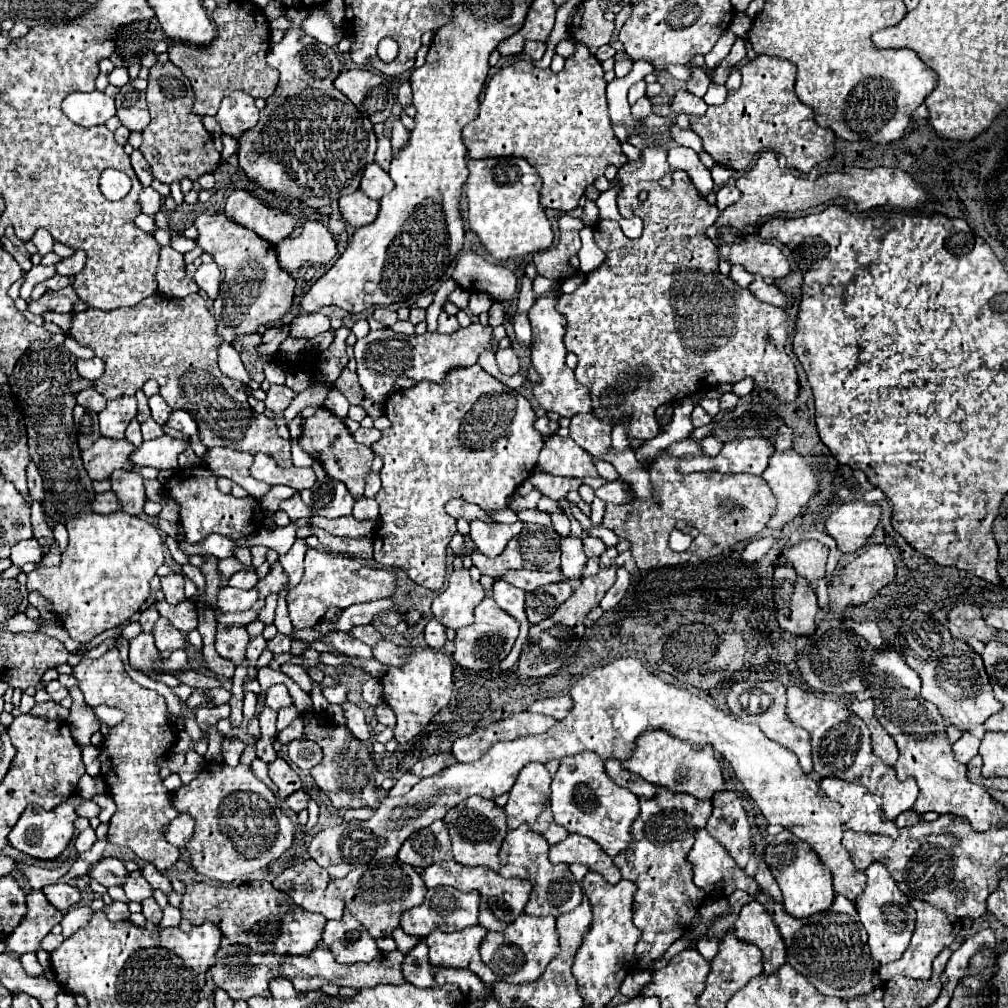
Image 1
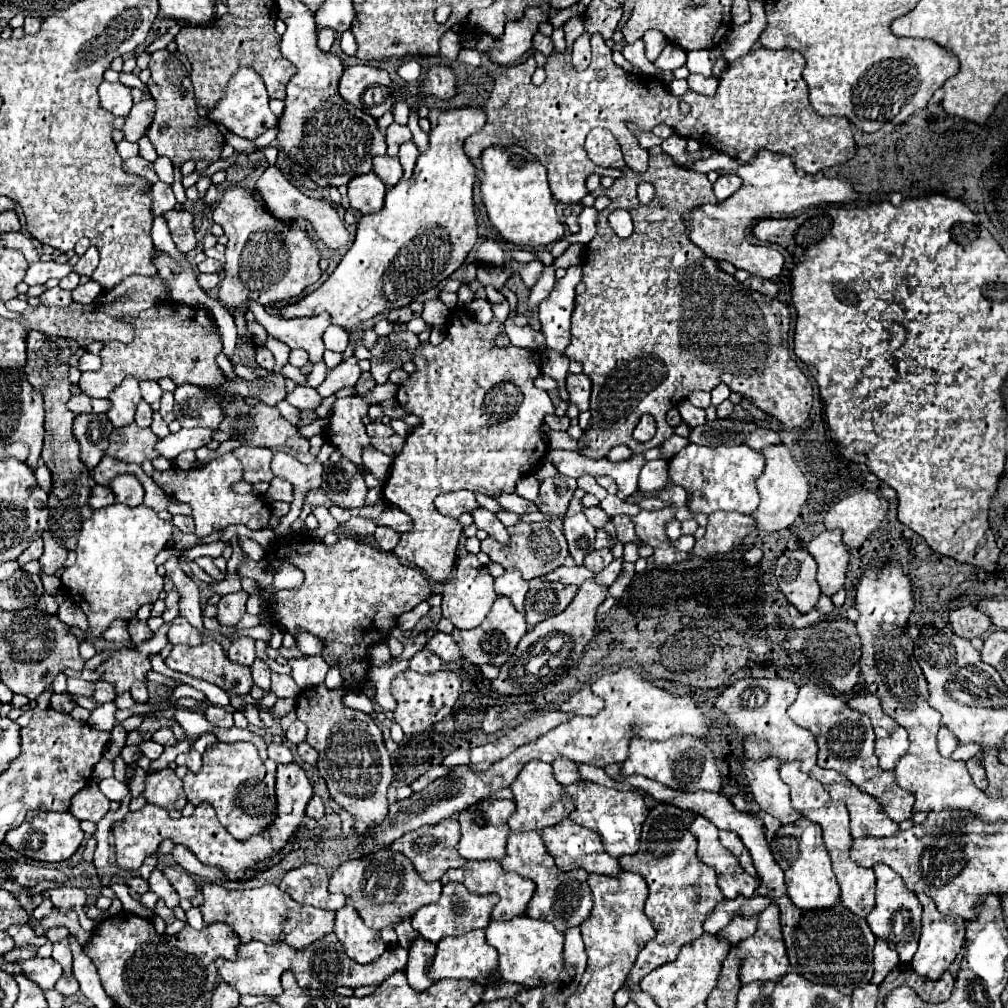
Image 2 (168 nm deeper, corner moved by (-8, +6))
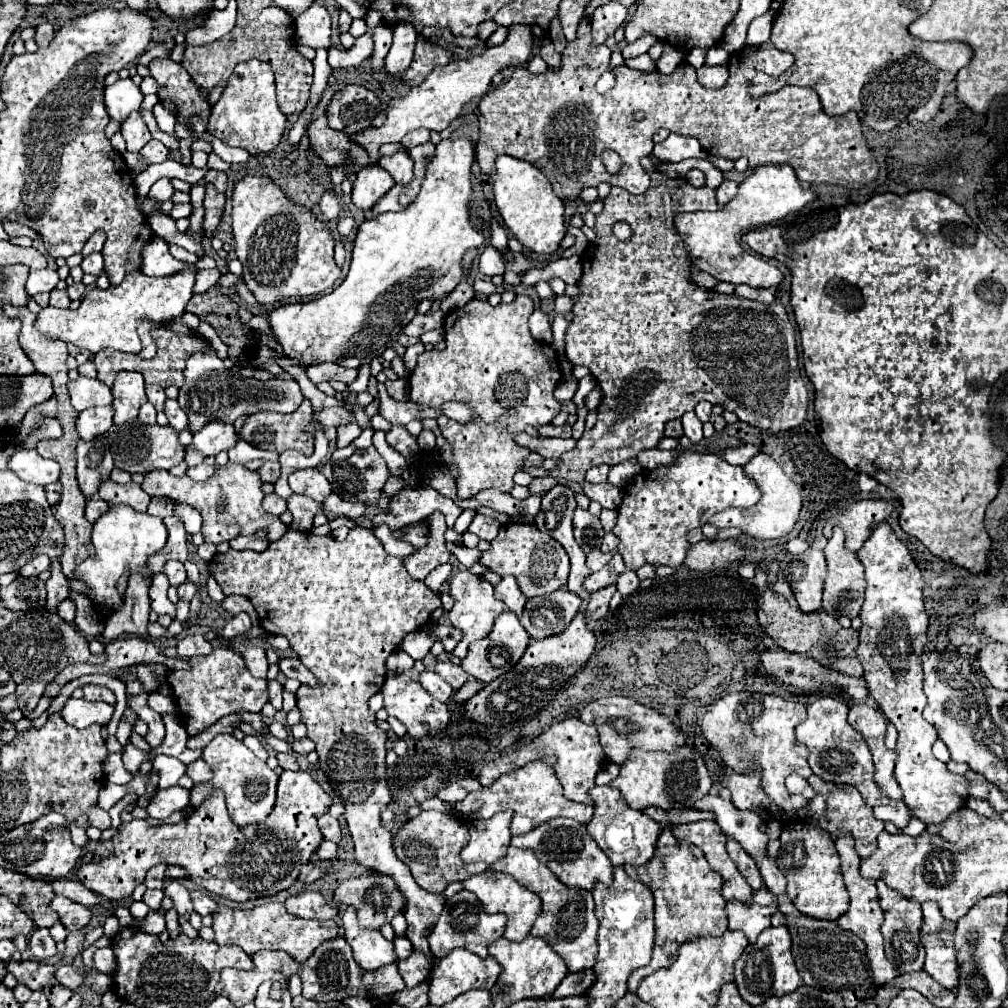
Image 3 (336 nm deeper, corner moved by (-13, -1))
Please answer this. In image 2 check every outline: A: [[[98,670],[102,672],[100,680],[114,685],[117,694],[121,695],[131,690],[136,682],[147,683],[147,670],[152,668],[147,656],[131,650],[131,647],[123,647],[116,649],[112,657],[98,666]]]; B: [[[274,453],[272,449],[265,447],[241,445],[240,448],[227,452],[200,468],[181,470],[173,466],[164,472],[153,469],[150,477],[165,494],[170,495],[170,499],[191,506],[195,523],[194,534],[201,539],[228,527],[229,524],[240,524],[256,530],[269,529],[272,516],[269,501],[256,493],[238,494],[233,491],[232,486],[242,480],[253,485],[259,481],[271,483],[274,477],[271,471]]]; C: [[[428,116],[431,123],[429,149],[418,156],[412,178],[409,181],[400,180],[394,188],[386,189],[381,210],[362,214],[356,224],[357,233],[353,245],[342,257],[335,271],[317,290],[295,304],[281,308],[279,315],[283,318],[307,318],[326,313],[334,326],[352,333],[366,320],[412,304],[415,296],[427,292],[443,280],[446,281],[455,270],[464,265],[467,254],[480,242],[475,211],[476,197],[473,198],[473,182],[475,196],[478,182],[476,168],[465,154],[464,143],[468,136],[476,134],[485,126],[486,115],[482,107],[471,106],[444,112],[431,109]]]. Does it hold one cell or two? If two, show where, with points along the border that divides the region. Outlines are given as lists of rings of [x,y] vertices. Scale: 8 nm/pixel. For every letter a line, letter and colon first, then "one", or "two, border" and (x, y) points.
A: one
B: two, border (232, 451), (241, 462), (242, 477), (244, 479)
C: one

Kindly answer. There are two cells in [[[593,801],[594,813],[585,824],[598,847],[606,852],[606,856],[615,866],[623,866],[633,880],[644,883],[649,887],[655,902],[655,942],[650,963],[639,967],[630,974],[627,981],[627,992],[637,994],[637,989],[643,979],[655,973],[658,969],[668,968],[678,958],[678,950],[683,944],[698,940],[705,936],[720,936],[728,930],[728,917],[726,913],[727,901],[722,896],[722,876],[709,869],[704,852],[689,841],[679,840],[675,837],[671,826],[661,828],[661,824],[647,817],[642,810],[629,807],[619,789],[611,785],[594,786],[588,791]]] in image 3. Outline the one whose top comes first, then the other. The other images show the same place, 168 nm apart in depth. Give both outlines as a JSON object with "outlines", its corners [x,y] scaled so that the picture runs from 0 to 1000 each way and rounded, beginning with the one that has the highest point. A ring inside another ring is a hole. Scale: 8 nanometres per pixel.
{"outlines":[[[[606,779],[589,780],[583,785],[588,795],[589,807],[580,817],[593,840],[601,845],[601,849],[610,859],[635,859],[649,848],[656,827],[656,817],[642,811],[637,804],[624,801],[614,783]]],[[[666,819],[657,821],[649,848],[643,855],[635,859],[622,857],[618,859],[618,862],[628,873],[637,875],[644,880],[650,895],[649,915],[651,925],[647,951],[640,959],[634,959],[634,961],[628,963],[622,973],[622,984],[632,986],[632,981],[638,971],[650,965],[653,961],[668,957],[673,950],[673,942],[678,937],[699,929],[714,929],[722,923],[721,894],[716,889],[716,869],[703,862],[698,845],[693,840],[684,836],[684,834],[674,833],[670,830]]]]}

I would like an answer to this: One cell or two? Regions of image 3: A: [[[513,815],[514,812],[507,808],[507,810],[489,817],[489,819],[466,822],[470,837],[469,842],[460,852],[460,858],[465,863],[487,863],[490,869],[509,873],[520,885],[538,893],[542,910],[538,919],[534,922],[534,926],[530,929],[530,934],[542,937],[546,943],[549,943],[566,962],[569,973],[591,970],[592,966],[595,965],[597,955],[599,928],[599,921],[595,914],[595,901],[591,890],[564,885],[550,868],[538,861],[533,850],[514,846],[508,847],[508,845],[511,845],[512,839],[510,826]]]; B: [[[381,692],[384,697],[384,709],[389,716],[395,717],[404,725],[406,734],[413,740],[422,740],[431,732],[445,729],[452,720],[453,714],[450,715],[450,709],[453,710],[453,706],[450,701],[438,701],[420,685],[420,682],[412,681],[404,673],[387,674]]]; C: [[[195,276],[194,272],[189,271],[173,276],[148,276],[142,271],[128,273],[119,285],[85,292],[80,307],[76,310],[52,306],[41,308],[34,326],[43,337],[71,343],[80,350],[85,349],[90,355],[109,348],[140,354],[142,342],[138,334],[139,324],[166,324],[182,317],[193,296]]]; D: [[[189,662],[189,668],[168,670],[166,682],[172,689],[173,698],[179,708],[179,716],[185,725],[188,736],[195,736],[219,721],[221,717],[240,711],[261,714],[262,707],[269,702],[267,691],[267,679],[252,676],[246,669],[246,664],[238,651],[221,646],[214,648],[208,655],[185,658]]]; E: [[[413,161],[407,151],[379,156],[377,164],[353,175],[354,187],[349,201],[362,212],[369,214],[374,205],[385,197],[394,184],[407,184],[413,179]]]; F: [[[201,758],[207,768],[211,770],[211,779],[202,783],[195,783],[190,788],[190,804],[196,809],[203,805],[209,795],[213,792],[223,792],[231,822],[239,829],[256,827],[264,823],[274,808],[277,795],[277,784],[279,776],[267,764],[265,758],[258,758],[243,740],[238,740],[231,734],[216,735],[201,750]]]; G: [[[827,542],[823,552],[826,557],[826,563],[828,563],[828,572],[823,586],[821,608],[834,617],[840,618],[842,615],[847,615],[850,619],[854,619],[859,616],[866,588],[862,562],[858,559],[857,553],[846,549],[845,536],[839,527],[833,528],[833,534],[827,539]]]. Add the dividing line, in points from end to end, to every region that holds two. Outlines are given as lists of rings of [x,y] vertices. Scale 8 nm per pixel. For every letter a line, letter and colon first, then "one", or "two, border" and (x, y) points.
A: two, border (509, 847), (500, 859), (495, 860), (489, 866)
B: one
C: one
D: one
E: two, border (377, 163), (387, 173), (395, 183)
F: one
G: one

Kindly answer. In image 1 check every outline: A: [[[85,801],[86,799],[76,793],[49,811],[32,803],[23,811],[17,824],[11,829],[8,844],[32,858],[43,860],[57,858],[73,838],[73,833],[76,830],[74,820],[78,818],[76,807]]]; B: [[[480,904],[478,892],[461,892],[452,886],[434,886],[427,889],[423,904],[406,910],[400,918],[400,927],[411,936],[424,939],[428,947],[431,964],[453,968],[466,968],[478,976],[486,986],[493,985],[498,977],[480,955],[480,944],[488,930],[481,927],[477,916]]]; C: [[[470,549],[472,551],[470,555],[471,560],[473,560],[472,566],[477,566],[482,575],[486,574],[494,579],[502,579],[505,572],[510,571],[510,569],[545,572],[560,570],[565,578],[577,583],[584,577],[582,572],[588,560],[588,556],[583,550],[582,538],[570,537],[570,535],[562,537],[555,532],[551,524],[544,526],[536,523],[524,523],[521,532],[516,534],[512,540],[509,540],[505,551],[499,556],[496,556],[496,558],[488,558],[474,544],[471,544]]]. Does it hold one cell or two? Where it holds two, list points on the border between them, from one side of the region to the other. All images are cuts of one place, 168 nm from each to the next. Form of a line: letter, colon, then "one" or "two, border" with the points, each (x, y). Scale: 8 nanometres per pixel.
A: one
B: two, border (477, 923), (455, 931), (436, 929), (423, 938)
C: two, border (562, 537), (559, 548), (560, 569)

